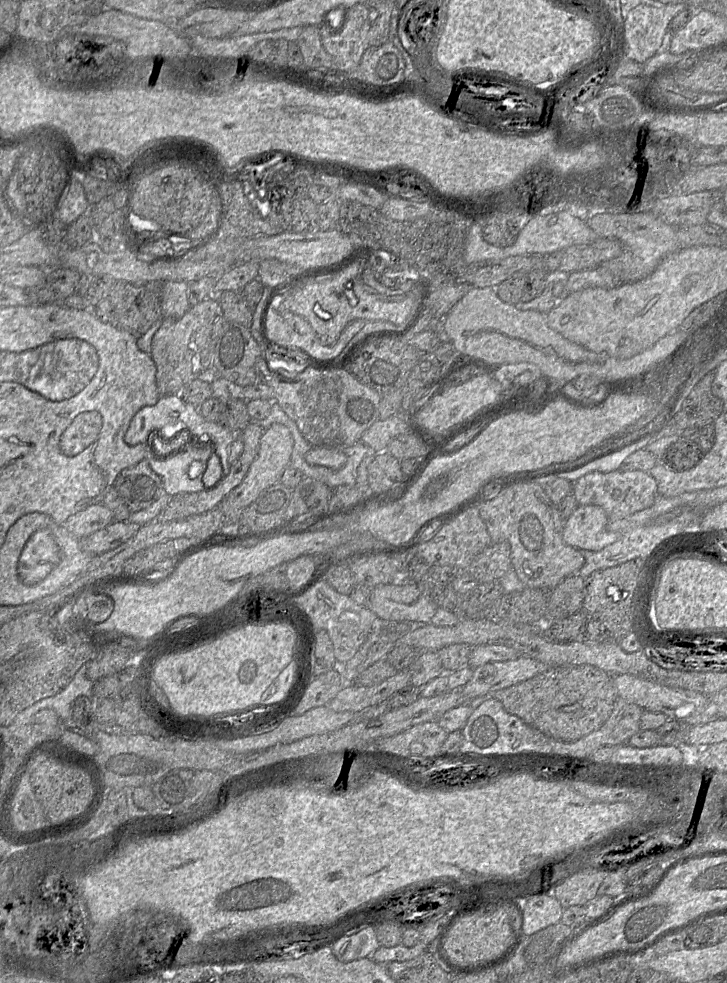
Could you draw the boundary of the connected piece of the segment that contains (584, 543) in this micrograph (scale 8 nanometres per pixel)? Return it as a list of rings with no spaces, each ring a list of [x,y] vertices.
[[[579,505],[564,522],[563,540],[578,550],[599,551],[619,539],[619,534],[607,530],[609,522],[601,507]]]

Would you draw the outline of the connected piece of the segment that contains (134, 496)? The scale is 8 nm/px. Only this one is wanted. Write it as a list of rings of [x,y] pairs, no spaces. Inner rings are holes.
[[[145,459],[121,471],[114,481],[113,488],[130,513],[149,507],[165,493],[160,477]]]

